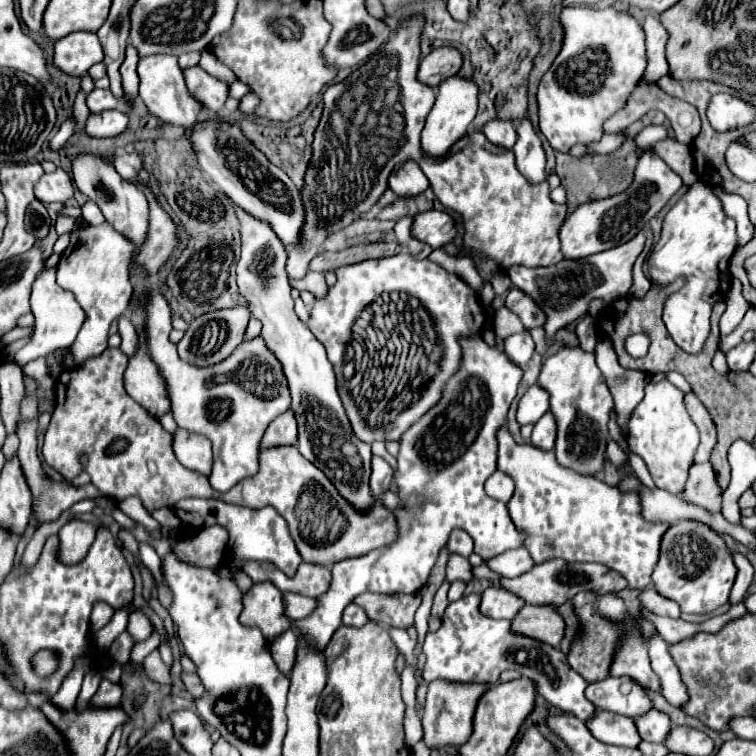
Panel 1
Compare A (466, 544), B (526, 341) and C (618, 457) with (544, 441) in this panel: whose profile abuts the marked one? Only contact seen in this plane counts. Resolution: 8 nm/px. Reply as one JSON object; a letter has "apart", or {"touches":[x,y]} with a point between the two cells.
{"A":"apart","B":"apart","C":"apart"}

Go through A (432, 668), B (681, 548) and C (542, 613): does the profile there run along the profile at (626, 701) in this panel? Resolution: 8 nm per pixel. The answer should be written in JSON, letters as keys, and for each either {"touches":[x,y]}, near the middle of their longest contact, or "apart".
{"A":{"touches":[588,698]},"B":"apart","C":"apart"}

